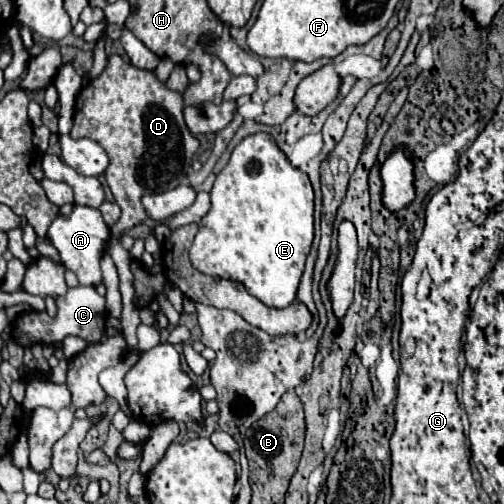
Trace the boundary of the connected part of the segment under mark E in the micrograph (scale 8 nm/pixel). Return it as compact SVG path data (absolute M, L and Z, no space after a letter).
M257 132L243 138L231 152L229 164L217 174L211 190L211 210L201 218L199 232L189 250L191 264L213 278L235 280L265 306L289 306L301 282L305 258L313 244L313 188L309 176L293 168L271 134Z

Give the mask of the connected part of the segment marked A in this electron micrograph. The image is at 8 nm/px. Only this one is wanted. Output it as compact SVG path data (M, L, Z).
M73 206L69 216L57 216L49 226L49 240L61 252L61 262L67 270L75 272L83 286L97 286L101 284L101 268L99 260L109 242L109 226L103 222L101 212L97 208L87 206Z

